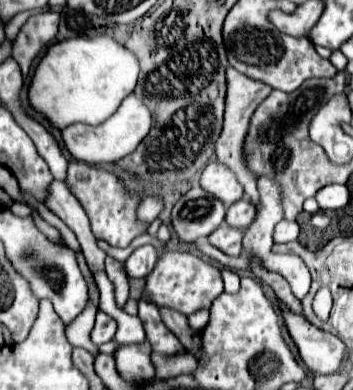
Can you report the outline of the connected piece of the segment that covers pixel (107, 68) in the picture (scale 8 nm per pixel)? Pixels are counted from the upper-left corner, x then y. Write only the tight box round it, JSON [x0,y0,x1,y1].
[29,36,139,130]

